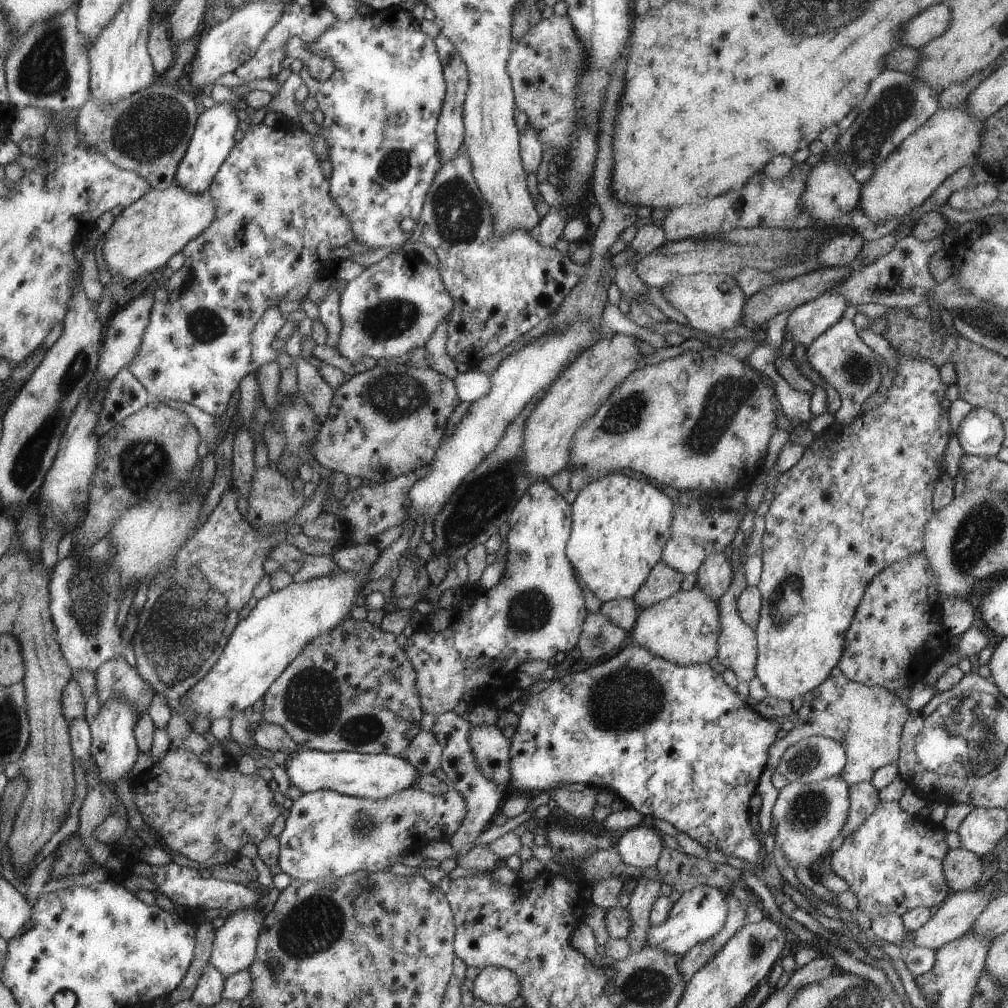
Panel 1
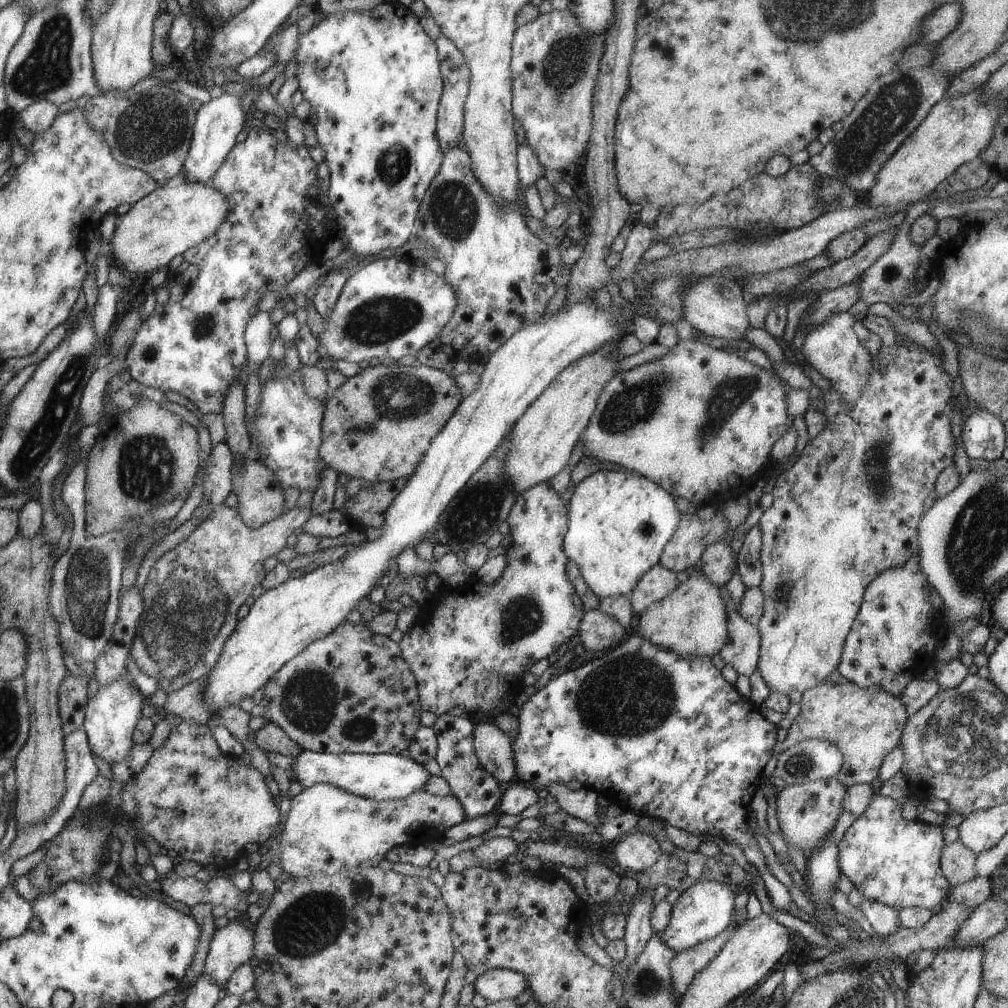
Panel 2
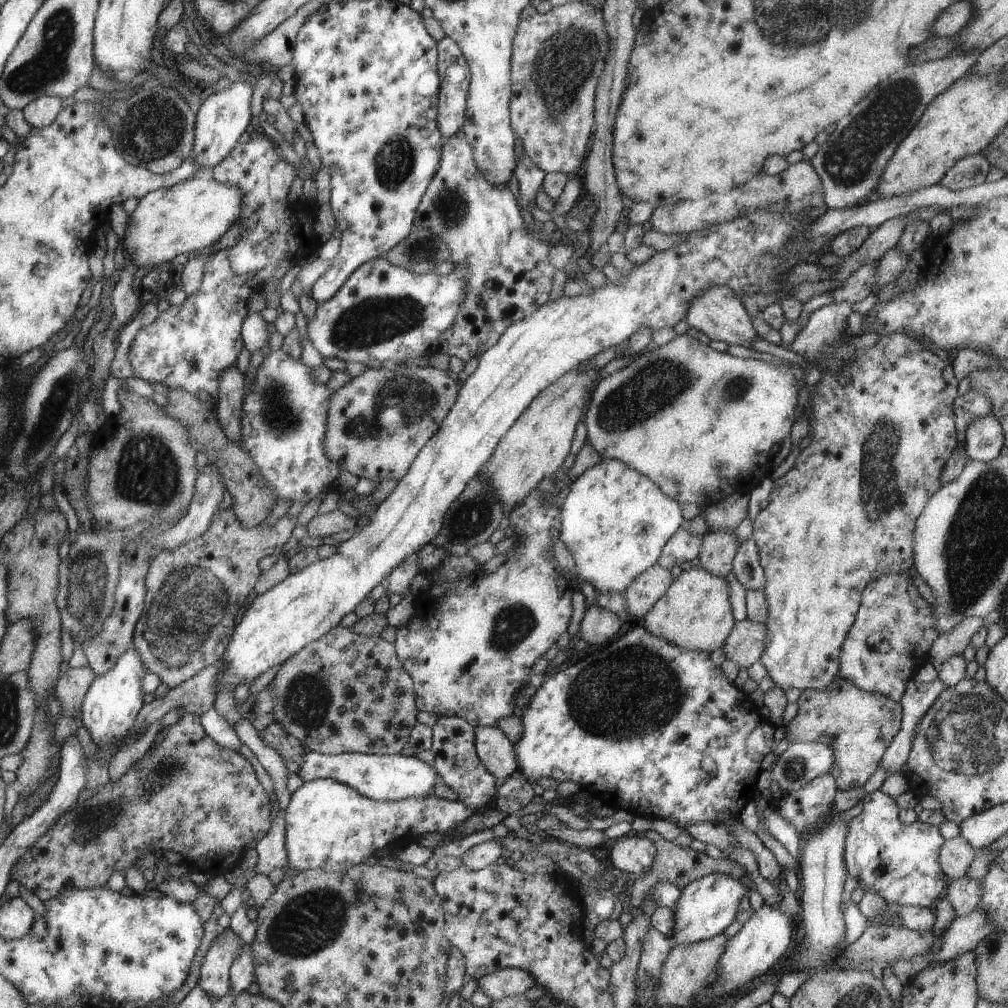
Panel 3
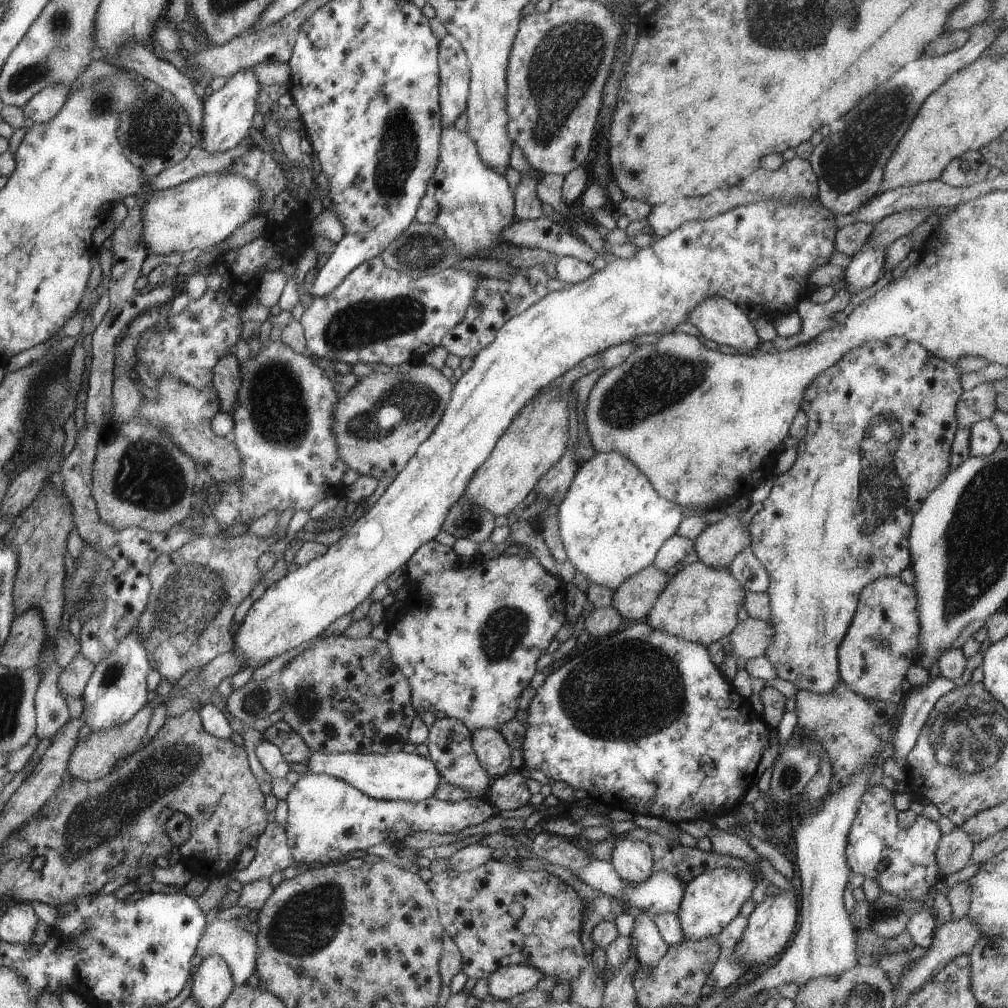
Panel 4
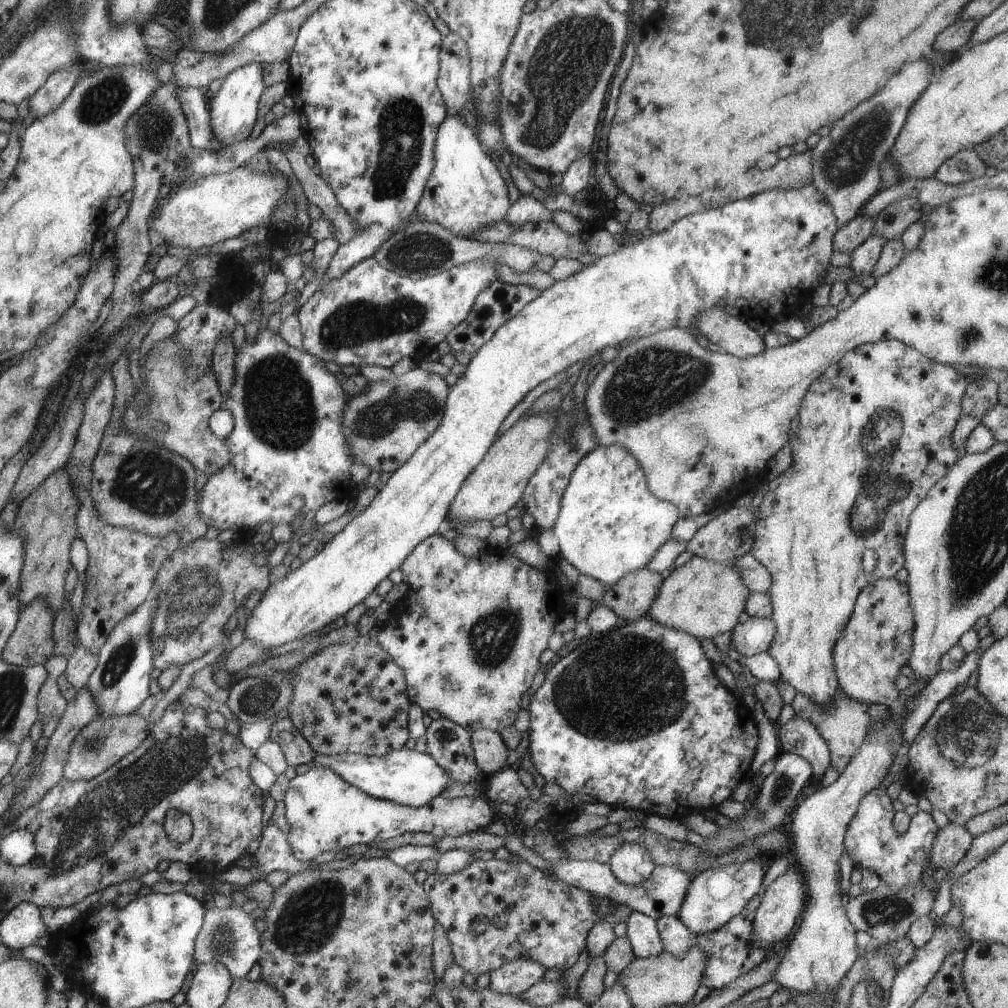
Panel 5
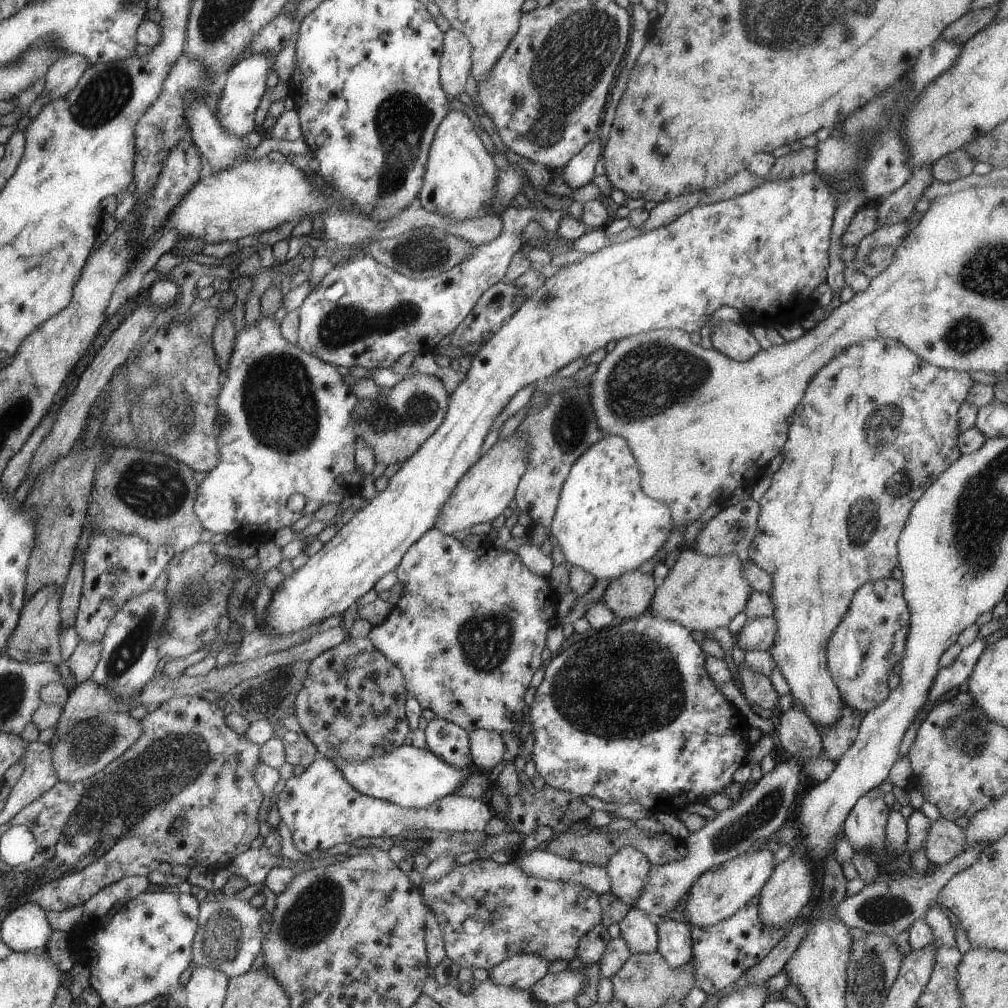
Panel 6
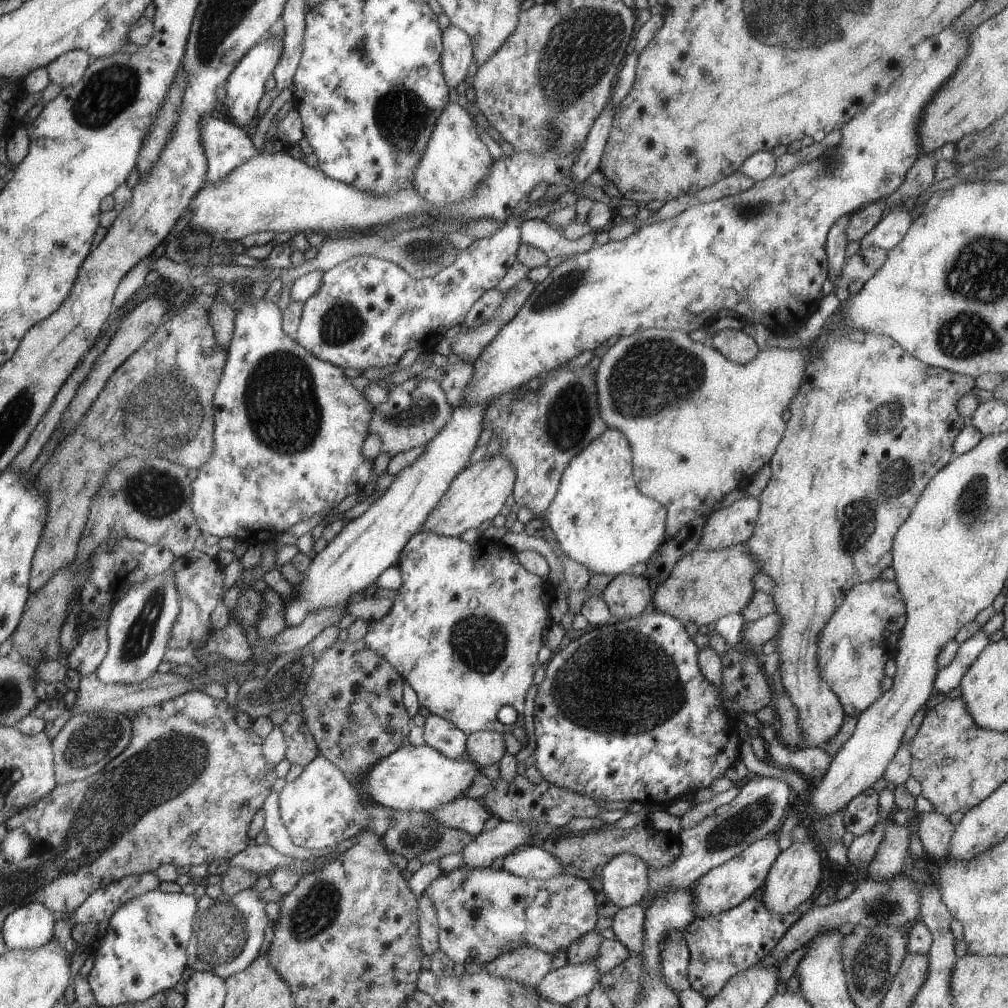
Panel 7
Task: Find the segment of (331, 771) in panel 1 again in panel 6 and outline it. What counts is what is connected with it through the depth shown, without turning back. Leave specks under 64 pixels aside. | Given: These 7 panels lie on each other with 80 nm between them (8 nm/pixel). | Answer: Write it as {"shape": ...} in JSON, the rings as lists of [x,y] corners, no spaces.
{"shape":[[[412,745],[401,746],[381,757],[369,758],[368,761],[346,762],[344,759],[330,761],[338,766],[344,777],[363,795],[414,810],[429,807],[434,801],[454,794],[468,778],[467,770],[448,764],[433,751]]]}

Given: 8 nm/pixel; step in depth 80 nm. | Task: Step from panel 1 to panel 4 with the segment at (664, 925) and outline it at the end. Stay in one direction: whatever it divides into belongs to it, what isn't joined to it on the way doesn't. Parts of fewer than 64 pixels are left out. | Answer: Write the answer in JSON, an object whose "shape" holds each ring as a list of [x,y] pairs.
{"shape":[[[724,867],[703,872],[687,882],[677,912],[685,938],[699,941],[717,937],[739,915],[756,883],[755,873]]]}

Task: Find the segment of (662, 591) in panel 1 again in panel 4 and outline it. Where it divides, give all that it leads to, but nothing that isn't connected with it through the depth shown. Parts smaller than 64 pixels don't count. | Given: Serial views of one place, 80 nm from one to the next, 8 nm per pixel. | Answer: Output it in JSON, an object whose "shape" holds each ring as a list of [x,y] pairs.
{"shape":[[[652,564],[620,584],[614,591],[612,607],[623,616],[625,623],[644,620],[669,583],[668,573]]]}

